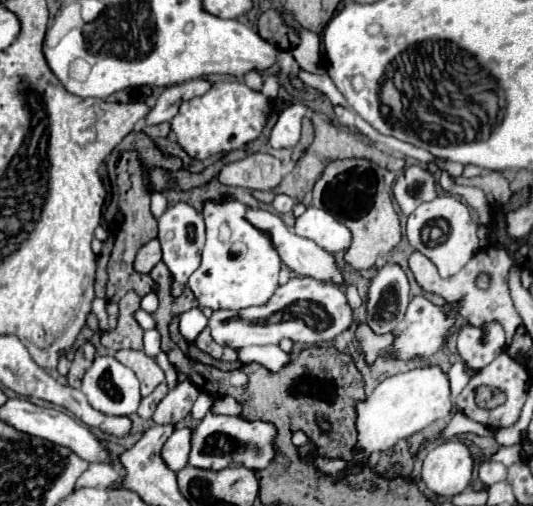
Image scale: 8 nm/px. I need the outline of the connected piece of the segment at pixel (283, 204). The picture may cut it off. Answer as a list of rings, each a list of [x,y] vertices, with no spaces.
[[[277,195],[271,205],[273,205],[273,209],[275,209],[277,213],[289,213],[289,211],[293,209],[295,201],[293,201],[291,197],[287,197],[287,195]]]

